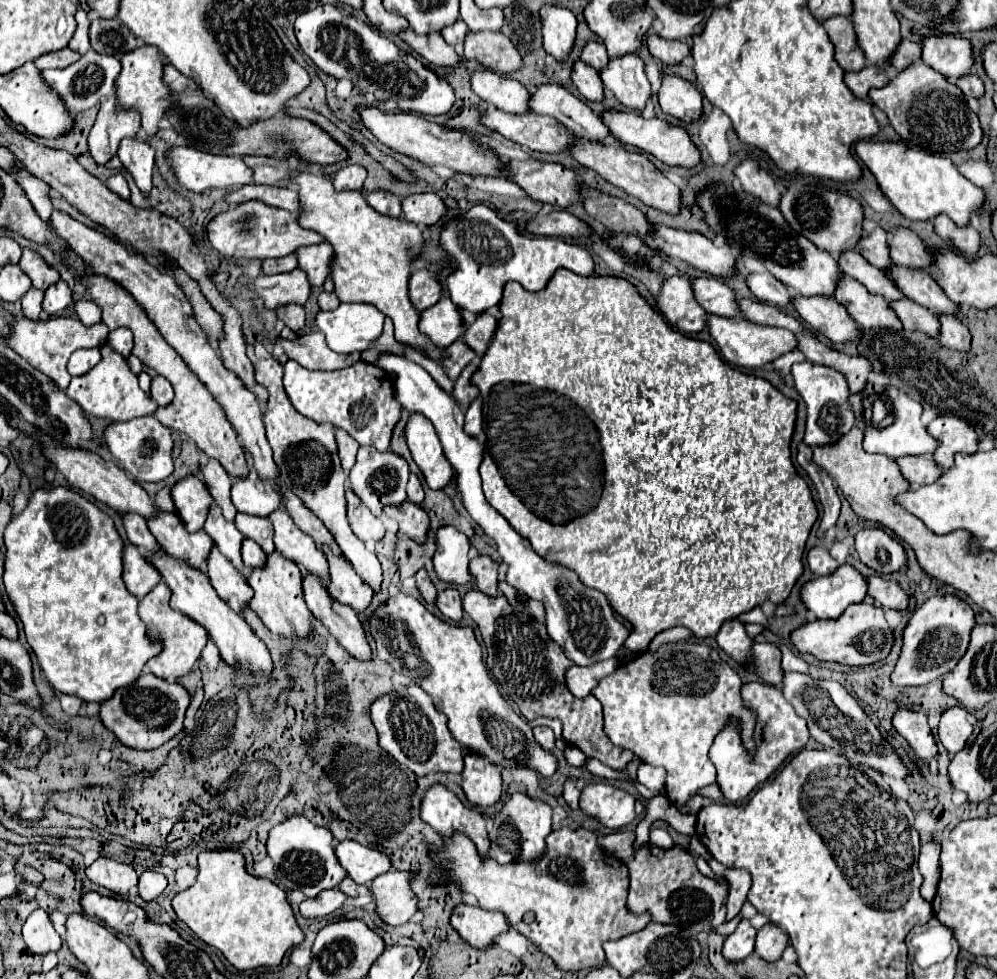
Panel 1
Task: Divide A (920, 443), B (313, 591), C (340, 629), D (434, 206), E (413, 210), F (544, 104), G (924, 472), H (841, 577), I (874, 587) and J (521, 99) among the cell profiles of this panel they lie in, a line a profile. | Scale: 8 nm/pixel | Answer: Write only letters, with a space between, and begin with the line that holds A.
A
B C
D E
F
G
H
I
J

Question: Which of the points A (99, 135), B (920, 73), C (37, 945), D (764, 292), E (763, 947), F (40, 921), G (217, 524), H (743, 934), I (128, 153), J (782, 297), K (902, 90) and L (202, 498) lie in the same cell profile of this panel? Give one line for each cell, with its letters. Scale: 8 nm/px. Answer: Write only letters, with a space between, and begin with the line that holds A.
A
B K
C F
D J
E
G
H
I
L

